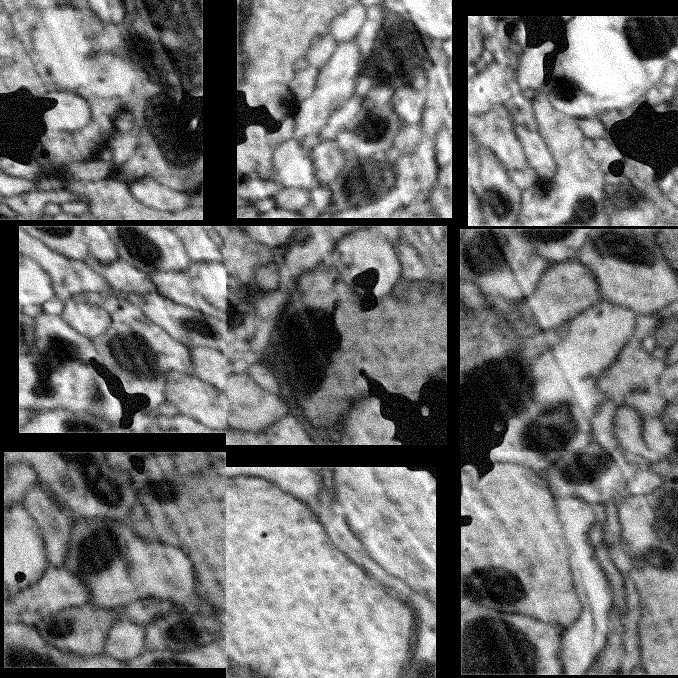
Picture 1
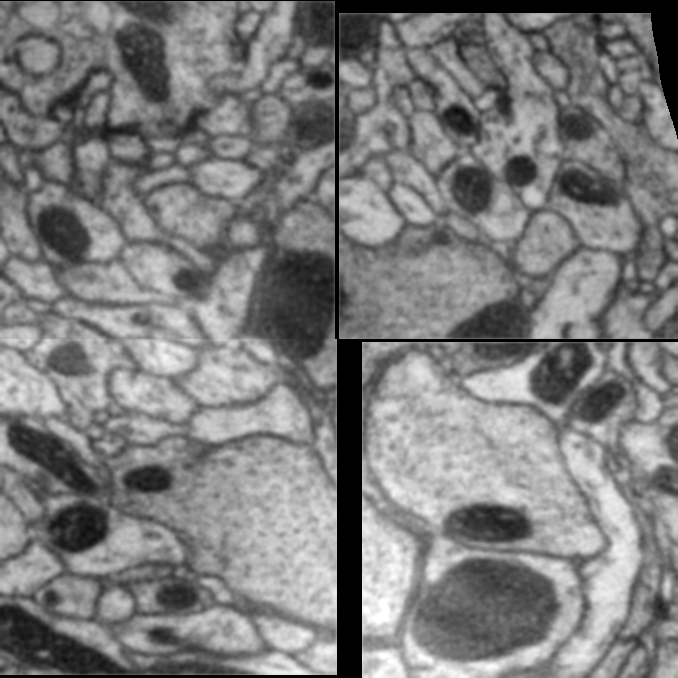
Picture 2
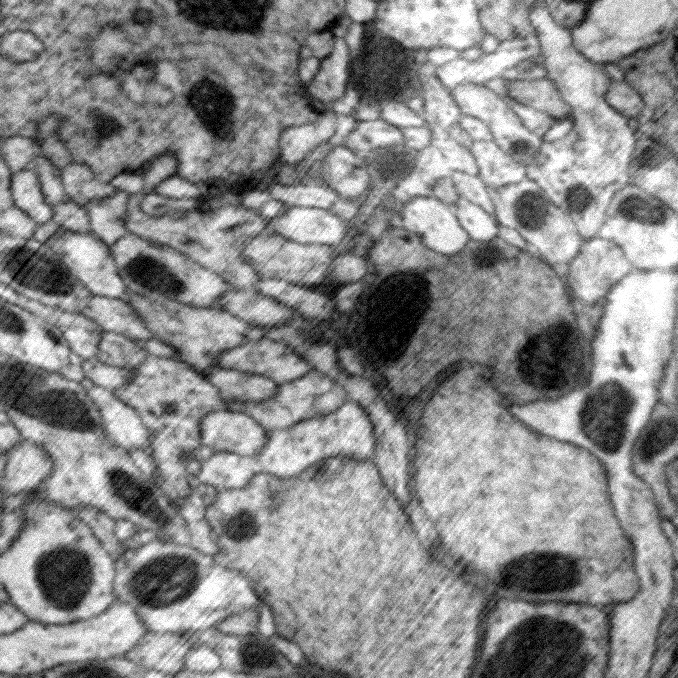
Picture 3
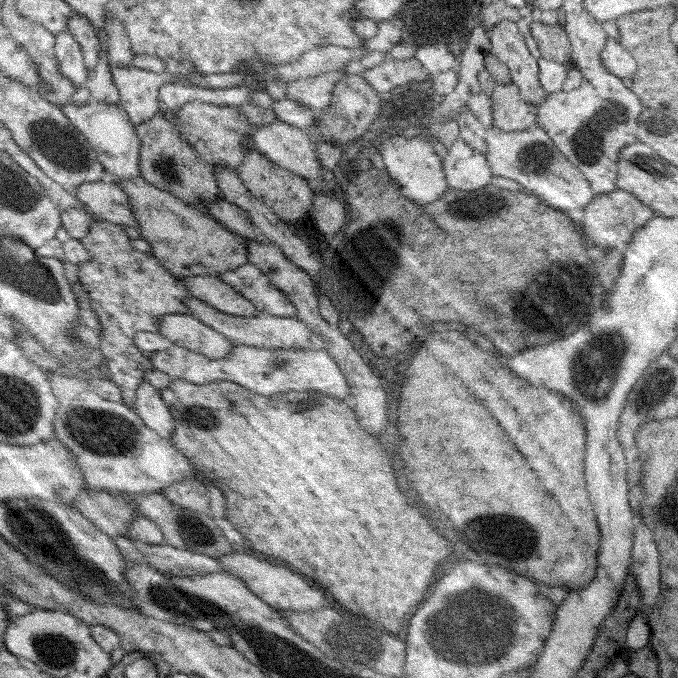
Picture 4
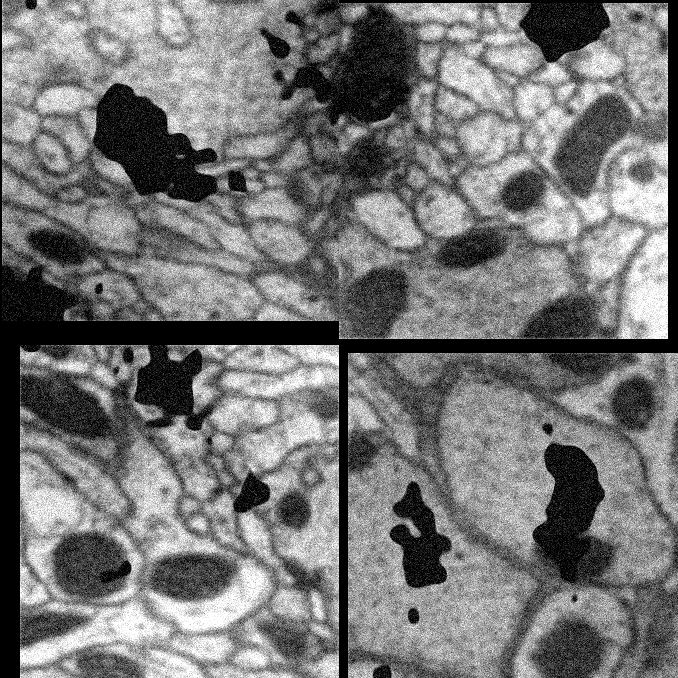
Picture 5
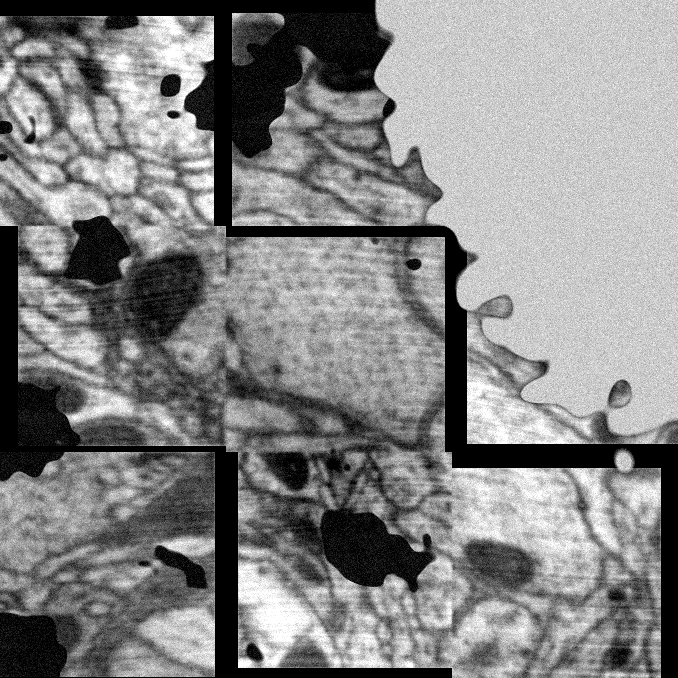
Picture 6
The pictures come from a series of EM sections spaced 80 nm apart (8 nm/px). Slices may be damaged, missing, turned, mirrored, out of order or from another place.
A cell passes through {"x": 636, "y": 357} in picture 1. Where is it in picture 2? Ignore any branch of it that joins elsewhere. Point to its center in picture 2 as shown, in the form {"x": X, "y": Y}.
{"x": 623, "y": 321}

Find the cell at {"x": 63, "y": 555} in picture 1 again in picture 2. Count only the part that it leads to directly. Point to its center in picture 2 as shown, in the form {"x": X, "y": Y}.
{"x": 13, "y": 484}

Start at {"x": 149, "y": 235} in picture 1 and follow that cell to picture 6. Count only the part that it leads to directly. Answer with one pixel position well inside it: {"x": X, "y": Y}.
{"x": 148, "y": 210}

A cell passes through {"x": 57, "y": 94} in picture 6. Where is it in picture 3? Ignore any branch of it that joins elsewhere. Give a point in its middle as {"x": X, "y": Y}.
{"x": 51, "y": 180}

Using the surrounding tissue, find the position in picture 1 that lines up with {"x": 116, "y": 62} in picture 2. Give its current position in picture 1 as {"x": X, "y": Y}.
{"x": 138, "y": 118}

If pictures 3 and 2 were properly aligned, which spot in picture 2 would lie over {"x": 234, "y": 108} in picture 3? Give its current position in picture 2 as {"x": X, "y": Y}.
{"x": 162, "y": 47}

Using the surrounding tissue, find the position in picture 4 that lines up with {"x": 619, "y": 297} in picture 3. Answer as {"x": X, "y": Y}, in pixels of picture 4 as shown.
{"x": 639, "y": 240}

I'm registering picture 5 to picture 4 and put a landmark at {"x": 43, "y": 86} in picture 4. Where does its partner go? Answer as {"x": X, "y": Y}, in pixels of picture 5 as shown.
{"x": 33, "y": 196}

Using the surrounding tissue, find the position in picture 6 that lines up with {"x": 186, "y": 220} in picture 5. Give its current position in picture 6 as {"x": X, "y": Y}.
{"x": 156, "y": 215}

